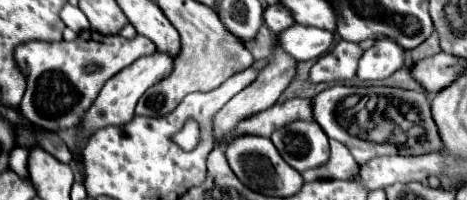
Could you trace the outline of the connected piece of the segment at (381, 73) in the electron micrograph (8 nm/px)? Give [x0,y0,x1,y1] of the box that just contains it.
[358,39,404,81]

